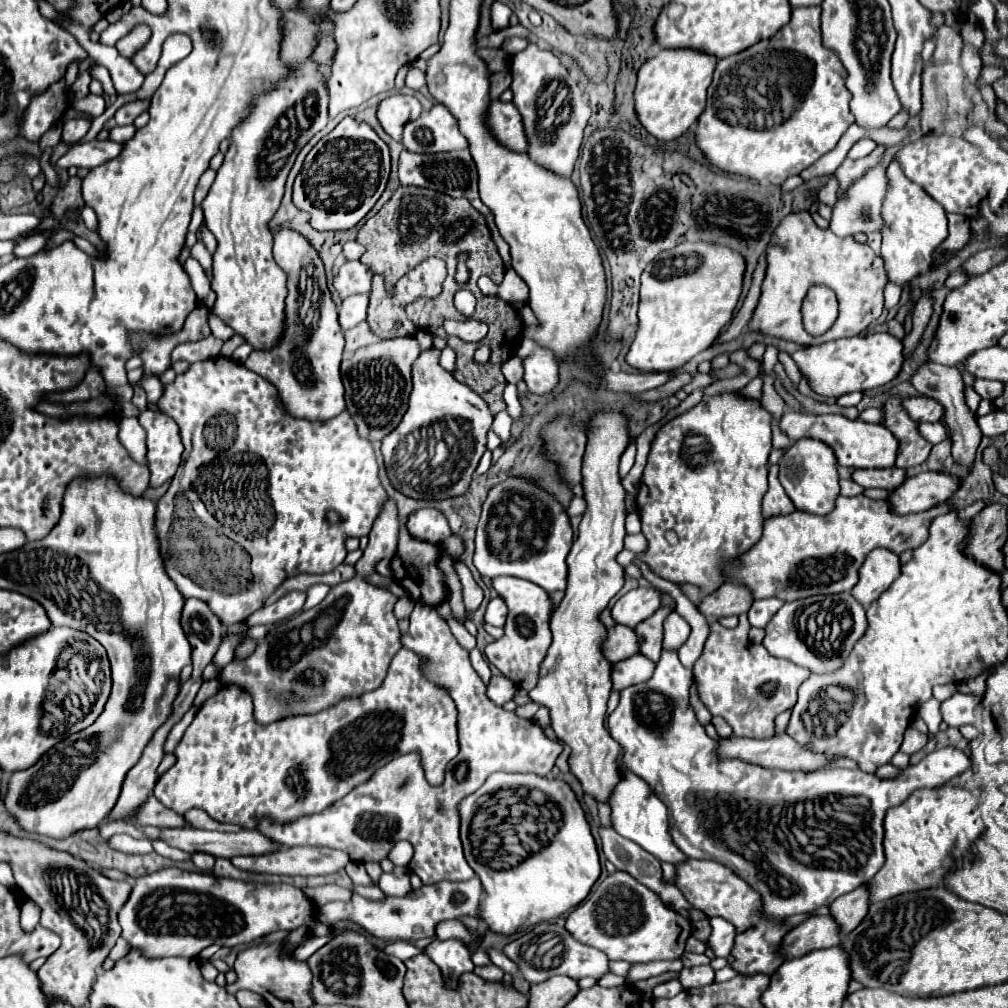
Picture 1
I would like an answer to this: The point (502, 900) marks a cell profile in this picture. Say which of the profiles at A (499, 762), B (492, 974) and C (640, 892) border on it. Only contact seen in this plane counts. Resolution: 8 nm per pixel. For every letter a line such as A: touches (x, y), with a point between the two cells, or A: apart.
A: touches (471, 794)
B: apart
C: touches (579, 902)

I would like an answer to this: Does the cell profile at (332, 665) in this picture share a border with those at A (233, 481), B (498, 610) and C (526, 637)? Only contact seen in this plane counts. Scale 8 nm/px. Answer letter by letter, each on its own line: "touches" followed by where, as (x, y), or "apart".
A: touches (377, 516)
B: apart
C: apart

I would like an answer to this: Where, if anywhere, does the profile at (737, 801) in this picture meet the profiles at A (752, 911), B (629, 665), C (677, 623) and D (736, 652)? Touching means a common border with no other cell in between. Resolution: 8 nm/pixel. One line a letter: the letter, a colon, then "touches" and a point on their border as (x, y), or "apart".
A: touches (744, 880)
B: touches (641, 682)
C: touches (669, 650)
D: touches (692, 677)

